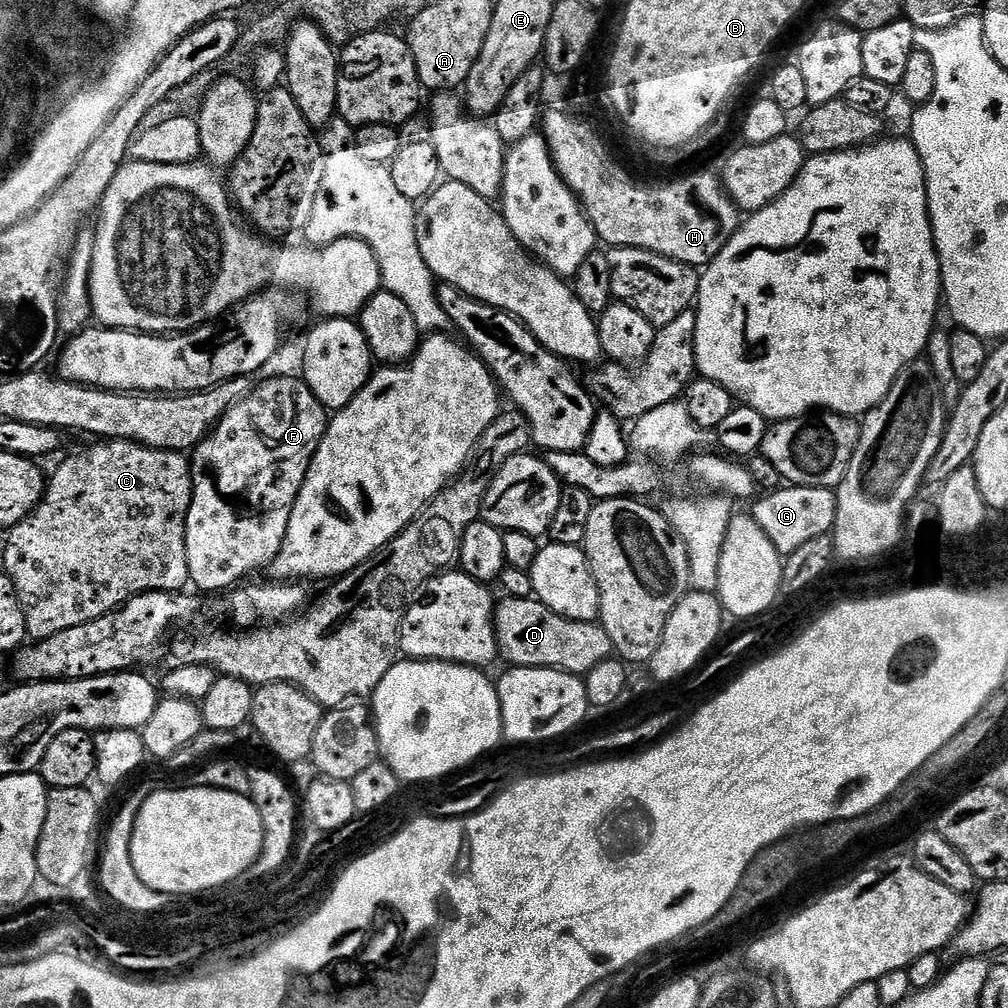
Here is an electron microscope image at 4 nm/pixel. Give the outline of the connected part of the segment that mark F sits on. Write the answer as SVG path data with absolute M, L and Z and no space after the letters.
M276 376L273 380L257 383L244 399L233 404L226 410L226 414L216 423L216 427L196 445L190 456L192 466L192 501L190 510L186 514L186 566L191 587L201 588L204 592L224 592L235 589L241 582L247 581L256 571L267 569L269 564L282 550L282 542L286 538L286 530L290 526L290 514L294 502L304 485L306 474L310 470L310 462L322 442L328 429L330 413L314 398L314 394L303 379L292 376Z

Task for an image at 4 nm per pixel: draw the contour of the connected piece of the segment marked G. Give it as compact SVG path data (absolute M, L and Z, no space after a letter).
M781 486L775 490L769 491L767 494L761 495L755 503L756 502L757 504L750 509L750 515L758 522L758 526L762 526L762 530L766 530L766 536L770 538L770 542L774 544L781 554L787 554L798 550L798 546L806 546L806 542L810 542L810 538L829 535L837 521L836 493L831 488Z

